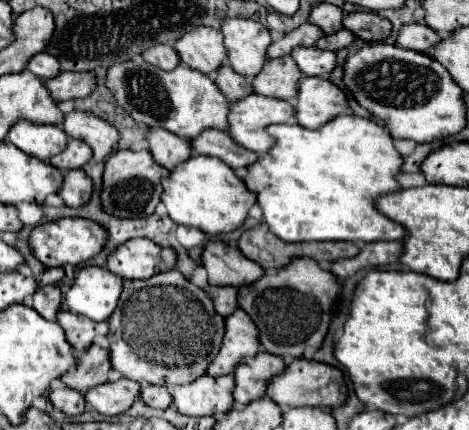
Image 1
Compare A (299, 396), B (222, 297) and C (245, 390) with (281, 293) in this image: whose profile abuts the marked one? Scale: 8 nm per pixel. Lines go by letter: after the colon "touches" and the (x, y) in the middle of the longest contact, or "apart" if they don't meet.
A: touches (299, 357)
B: touches (236, 298)
C: touches (273, 354)

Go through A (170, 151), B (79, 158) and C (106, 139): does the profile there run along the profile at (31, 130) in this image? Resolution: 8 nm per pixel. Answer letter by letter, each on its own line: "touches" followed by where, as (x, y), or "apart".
A: apart
B: touches (59, 152)
C: touches (64, 131)

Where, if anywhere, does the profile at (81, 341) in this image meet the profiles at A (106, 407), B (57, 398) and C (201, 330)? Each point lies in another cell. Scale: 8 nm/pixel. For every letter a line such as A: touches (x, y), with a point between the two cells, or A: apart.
A: apart
B: apart
C: touches (108, 329)

